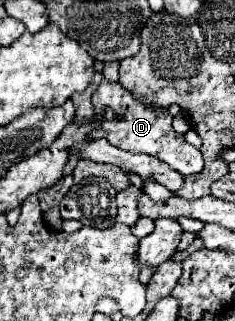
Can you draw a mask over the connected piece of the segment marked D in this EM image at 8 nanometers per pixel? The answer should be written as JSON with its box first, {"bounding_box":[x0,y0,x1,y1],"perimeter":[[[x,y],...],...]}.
{"bounding_box":[92,78,204,176],"perimeter":[[[106,78],[96,88],[96,92],[92,96],[92,104],[94,104],[95,117],[98,120],[103,118],[103,113],[108,108],[118,114],[118,118],[100,120],[100,128],[96,128],[92,132],[92,140],[106,138],[112,146],[116,146],[120,150],[150,154],[150,156],[166,162],[172,170],[176,170],[176,172],[180,172],[184,176],[198,174],[204,168],[204,158],[202,158],[200,150],[194,148],[194,146],[190,146],[184,140],[182,134],[174,132],[174,128],[172,128],[172,116],[168,114],[168,110],[150,106],[146,102],[140,102],[138,98],[132,96],[130,90],[124,90],[124,86],[112,84]]]}

